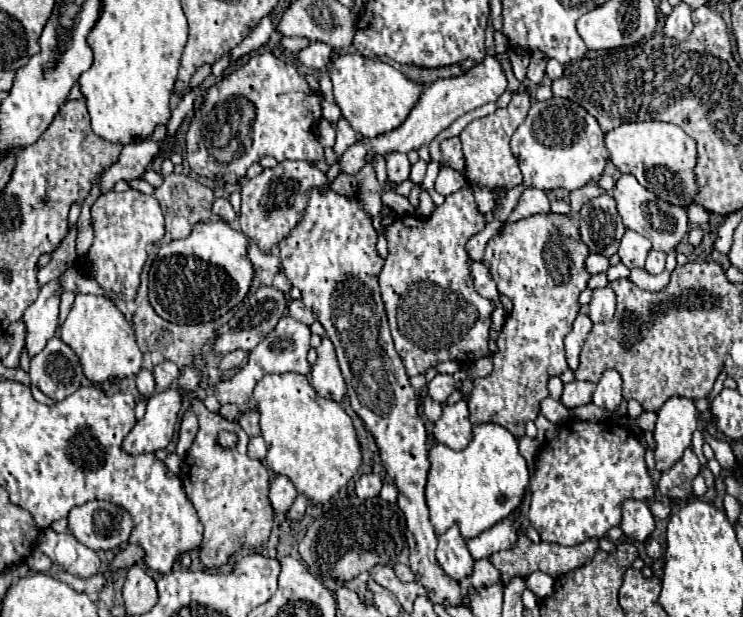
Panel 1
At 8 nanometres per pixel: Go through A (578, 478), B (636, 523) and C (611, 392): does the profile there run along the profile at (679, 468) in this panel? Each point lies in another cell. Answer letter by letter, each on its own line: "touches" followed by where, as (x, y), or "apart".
A: touches (654, 487)
B: apart
C: apart

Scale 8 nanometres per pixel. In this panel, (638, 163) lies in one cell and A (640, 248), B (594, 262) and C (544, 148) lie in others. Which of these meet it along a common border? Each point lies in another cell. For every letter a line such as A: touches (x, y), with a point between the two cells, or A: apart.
A: apart
B: apart
C: touches (605, 146)

